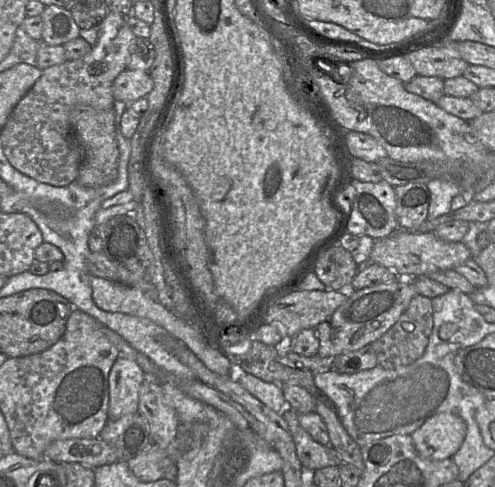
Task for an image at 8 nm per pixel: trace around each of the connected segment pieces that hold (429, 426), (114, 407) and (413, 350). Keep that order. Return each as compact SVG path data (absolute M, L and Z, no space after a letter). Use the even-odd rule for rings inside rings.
M451 412L431 417L412 433L417 452L424 458L444 460L453 458L464 443L467 433L465 421Z
M119 356L109 373L108 420L138 412L139 390L145 374L139 365Z
M416 295L398 321L380 338L370 344L376 354L377 366L396 369L419 359L425 352L433 330L432 300Z

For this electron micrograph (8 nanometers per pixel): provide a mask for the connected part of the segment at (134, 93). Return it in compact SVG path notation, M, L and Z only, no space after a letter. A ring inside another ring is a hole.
M126 69L120 73L113 84L114 100L130 105L145 97L153 89L153 79L148 71Z

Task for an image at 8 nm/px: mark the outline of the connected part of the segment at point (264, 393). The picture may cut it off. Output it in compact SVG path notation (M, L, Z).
M232 365L229 378L240 383L251 395L275 412L282 409L285 402L282 387L279 384L265 382L237 365Z

